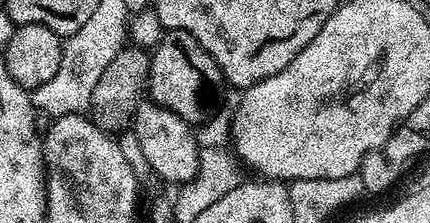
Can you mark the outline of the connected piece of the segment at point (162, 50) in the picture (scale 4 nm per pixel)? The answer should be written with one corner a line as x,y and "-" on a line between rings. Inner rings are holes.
171,30
161,35
149,60
149,84
147,94
157,105
175,112
183,121
190,124
209,122
219,106
219,99
211,96
211,90
223,90
223,82
213,82
199,70
185,52
185,46
191,46
189,40
195,40
186,30

